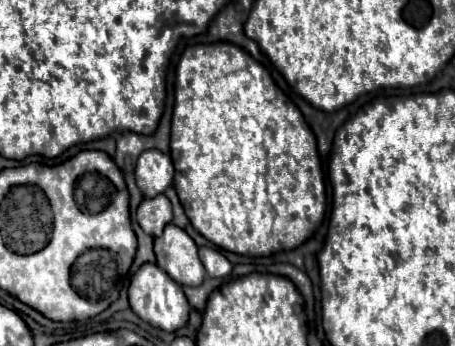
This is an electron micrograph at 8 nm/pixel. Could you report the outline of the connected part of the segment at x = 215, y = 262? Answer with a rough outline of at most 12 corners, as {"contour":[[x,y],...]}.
{"contour":[[199,248],[209,276],[225,278],[231,274],[231,262],[221,250]]}

